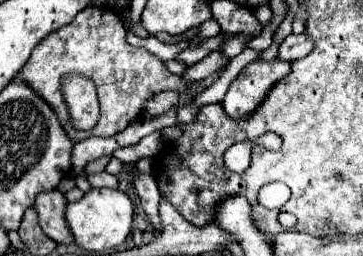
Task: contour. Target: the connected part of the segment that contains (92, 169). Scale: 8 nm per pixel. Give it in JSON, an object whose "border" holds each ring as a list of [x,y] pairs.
{"border":[[[99,157],[99,159],[91,161],[91,163],[85,167],[83,175],[87,177],[87,175],[93,175],[93,173],[101,173],[101,171],[105,171],[105,165],[109,163],[109,159],[111,159],[111,157]]]}

